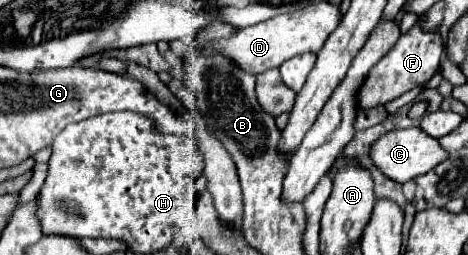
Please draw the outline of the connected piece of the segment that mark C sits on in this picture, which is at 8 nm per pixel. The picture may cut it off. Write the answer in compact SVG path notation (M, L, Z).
M412 126L406 130L392 130L386 132L382 138L378 138L378 142L374 142L372 146L372 158L374 164L392 180L396 182L408 182L420 174L426 174L428 170L432 170L434 166L438 166L440 162L444 162L448 158L448 152L442 148L440 140L422 132L420 128Z

